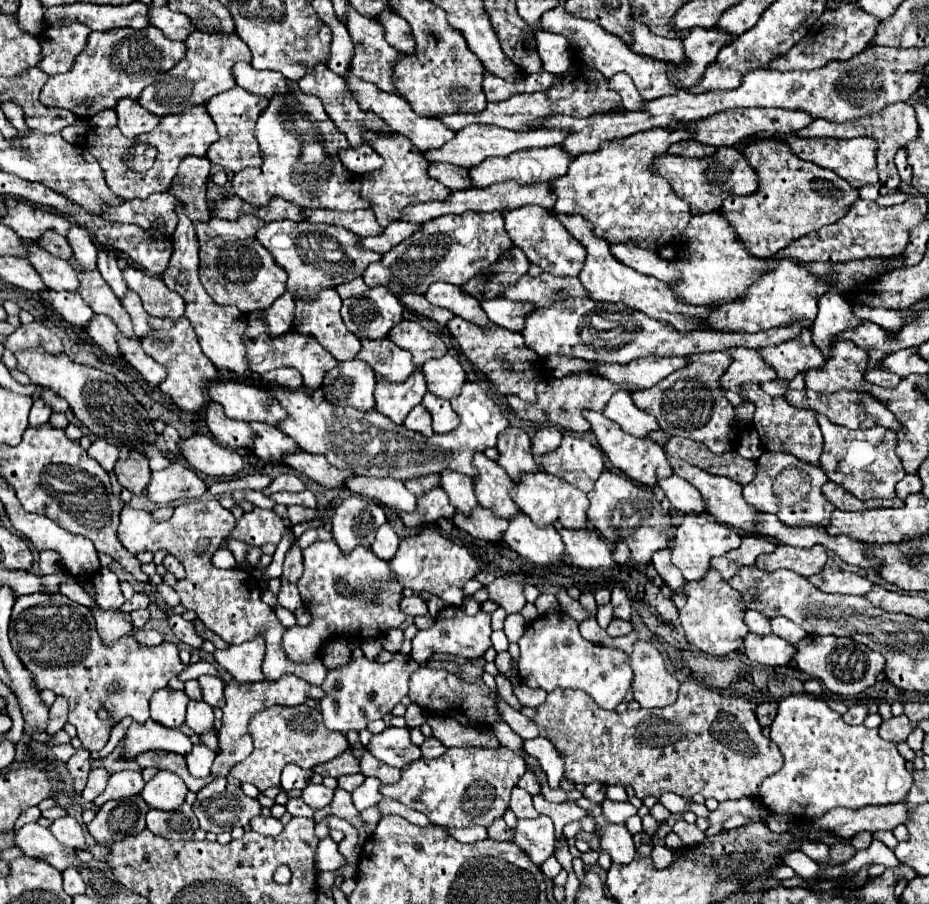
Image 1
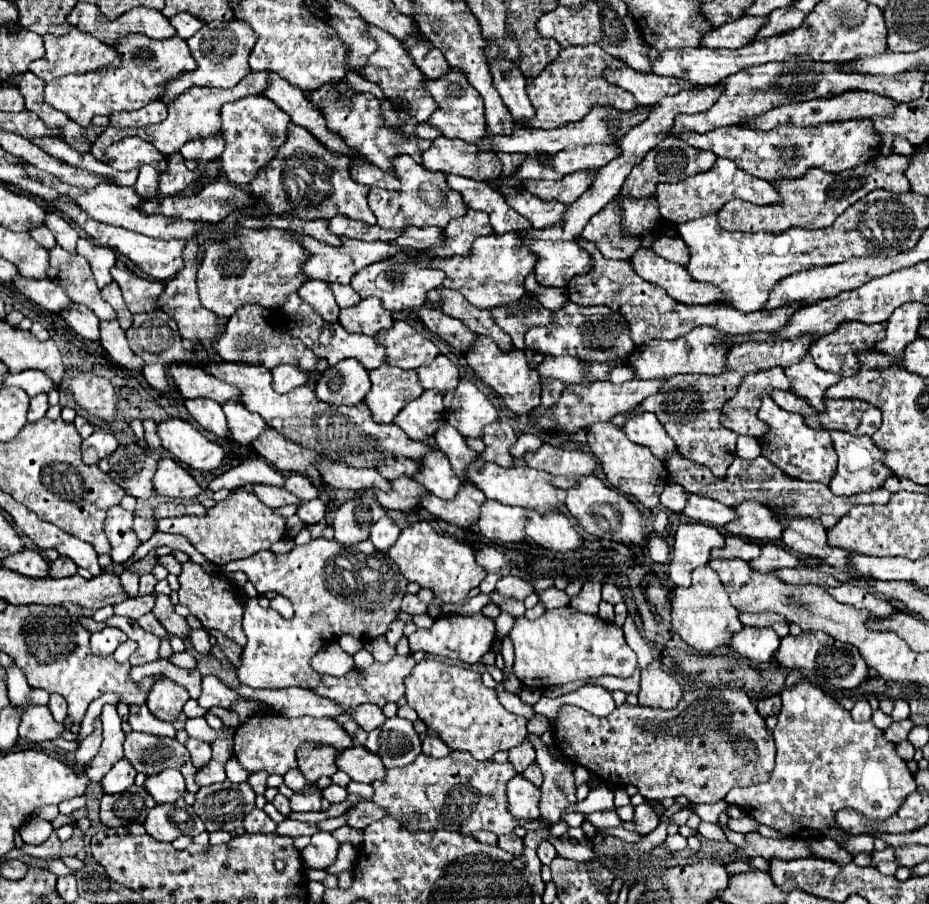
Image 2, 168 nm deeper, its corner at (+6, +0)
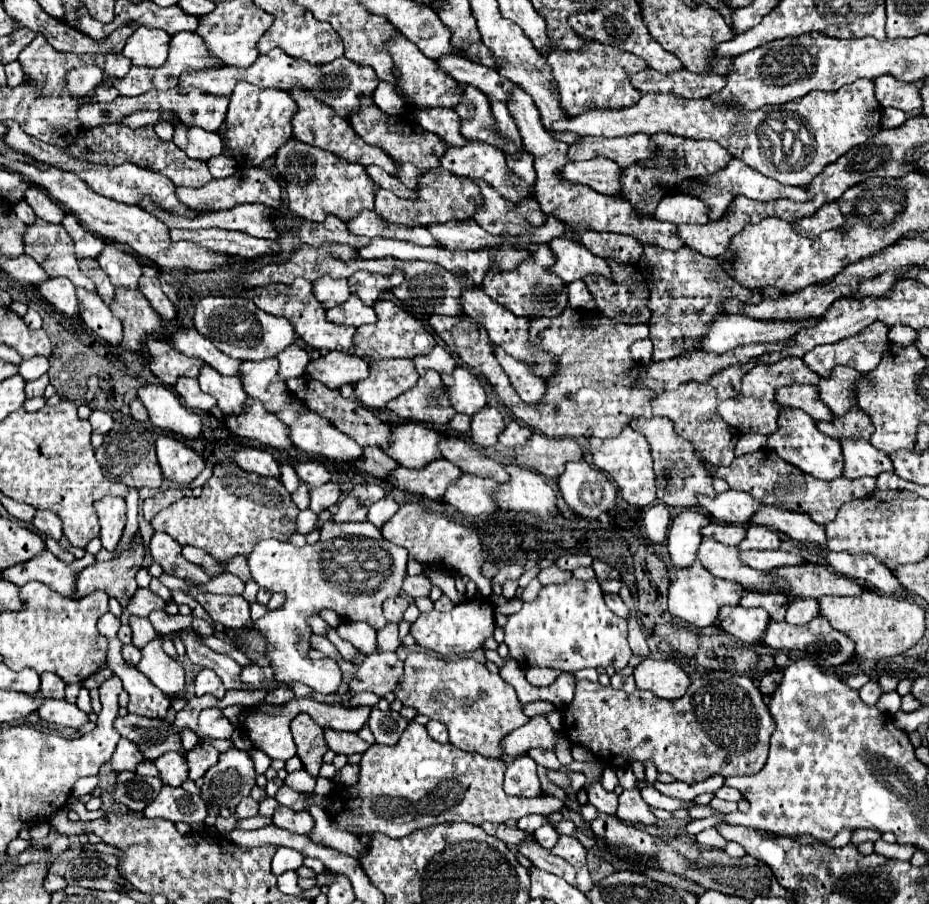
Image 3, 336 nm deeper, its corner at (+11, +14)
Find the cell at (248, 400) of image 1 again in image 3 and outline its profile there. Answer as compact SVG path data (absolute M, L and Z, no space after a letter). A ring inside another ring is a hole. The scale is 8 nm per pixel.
M149 337L147 349L151 355L151 371L165 385L175 385L179 377L197 377L201 367L205 365L201 359L193 359L179 353L169 341L163 339Z

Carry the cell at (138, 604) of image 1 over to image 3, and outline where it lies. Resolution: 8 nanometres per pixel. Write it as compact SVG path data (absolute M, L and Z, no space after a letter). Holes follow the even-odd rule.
M139 587L135 595L129 599L129 603L123 607L123 615L120 617L121 625L125 625L131 615L147 617L155 609L165 609L165 601L159 595L155 595L151 589Z

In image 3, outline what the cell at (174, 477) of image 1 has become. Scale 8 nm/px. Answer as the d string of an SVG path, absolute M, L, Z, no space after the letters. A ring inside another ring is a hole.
M159 437L155 445L163 477L169 481L189 485L205 467L205 461L193 449L173 437Z

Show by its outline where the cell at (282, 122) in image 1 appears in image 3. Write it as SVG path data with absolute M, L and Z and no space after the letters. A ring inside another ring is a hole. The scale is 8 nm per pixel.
M289 137L289 141L277 149L273 173L279 177L279 181L287 183L287 207L297 217L319 223L325 219L325 213L331 213L341 221L349 221L349 217L355 217L363 209L373 209L375 183L365 173L365 167L349 163L295 137Z

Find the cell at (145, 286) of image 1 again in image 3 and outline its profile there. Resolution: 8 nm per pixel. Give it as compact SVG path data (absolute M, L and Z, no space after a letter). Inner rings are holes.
M109 243L103 251L101 257L97 257L101 269L109 275L111 283L115 287L123 287L123 289L137 289L139 277L143 275L141 265L135 257L131 257L131 253L117 249L113 243Z

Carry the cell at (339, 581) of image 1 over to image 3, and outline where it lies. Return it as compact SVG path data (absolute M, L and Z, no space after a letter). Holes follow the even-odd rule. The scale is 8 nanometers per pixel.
M325 521L319 533L319 541L305 547L295 547L293 543L277 539L263 539L247 555L247 563L251 577L259 587L287 595L281 607L267 611L267 615L257 619L253 625L267 643L265 657L269 659L275 681L299 681L327 695L337 691L343 675L333 659L309 659L311 627L307 625L307 619L331 609L341 619L365 621L371 627L381 629L387 623L381 605L385 599L401 593L401 581L407 575L407 551L387 541L377 527L369 525L369 521Z

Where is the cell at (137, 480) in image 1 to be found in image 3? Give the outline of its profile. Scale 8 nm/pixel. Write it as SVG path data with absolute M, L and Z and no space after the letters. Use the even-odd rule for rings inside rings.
M121 423L117 429L111 429L103 439L103 445L95 451L95 457L105 477L135 489L159 487L163 475L155 457L155 439L157 439L155 431L149 429L145 423Z

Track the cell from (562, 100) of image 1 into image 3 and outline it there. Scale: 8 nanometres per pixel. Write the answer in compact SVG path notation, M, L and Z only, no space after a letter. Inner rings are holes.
M585 41L577 51L551 51L547 63L559 89L561 109L571 117L585 109L585 101L593 101L597 107L627 107L641 99L641 93L629 83L629 73L645 69L647 65L633 53L597 41Z

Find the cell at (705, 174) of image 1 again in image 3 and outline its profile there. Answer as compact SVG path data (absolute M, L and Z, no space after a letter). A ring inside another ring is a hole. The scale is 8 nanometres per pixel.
M731 159L727 163L727 167L719 169L717 173L711 175L703 175L703 177L695 177L695 179L685 179L677 185L677 191L683 195L691 195L695 199L701 199L703 203L707 203L709 207L709 219L719 219L721 213L725 213L729 201L735 195L747 195L749 199L757 199L757 201L771 201L771 199L791 199L791 201L807 201L811 195L803 189L803 187L789 187L789 185L781 185L775 179L765 177L763 173L747 167L741 159Z

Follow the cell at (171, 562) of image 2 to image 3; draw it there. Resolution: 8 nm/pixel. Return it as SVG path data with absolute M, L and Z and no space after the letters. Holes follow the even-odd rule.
M155 533L153 539L151 539L151 555L153 559L163 567L165 573L169 575L175 575L175 577L181 577L181 579L201 579L203 577L203 583L207 583L211 577L199 567L199 565L193 565L189 563L183 555L181 555L181 545L165 535L165 533Z

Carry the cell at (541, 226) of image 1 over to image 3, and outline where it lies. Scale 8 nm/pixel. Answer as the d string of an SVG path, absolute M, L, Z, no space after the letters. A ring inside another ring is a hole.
M555 237L551 239L549 247L555 255L555 263L547 267L547 271L561 277L565 283L583 279L589 273L609 277L609 265L605 263L605 259L593 255L589 249L585 249L585 245L579 245L577 241L567 237Z

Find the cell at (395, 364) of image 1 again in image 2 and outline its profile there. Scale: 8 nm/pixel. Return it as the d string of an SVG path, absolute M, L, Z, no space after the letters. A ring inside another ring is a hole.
M290 295L286 299L286 303L280 307L280 315L290 323L290 335L294 335L296 339L300 339L306 347L310 347L320 359L326 359L330 365L342 361L342 359L356 359L362 363L362 367L376 369L382 363L386 363L386 355L384 355L384 347L376 345L374 337L370 335L354 335L348 333L342 325L338 323L322 323L320 315L314 315L314 311L310 311L308 303L302 303L302 299L298 299L298 295Z

